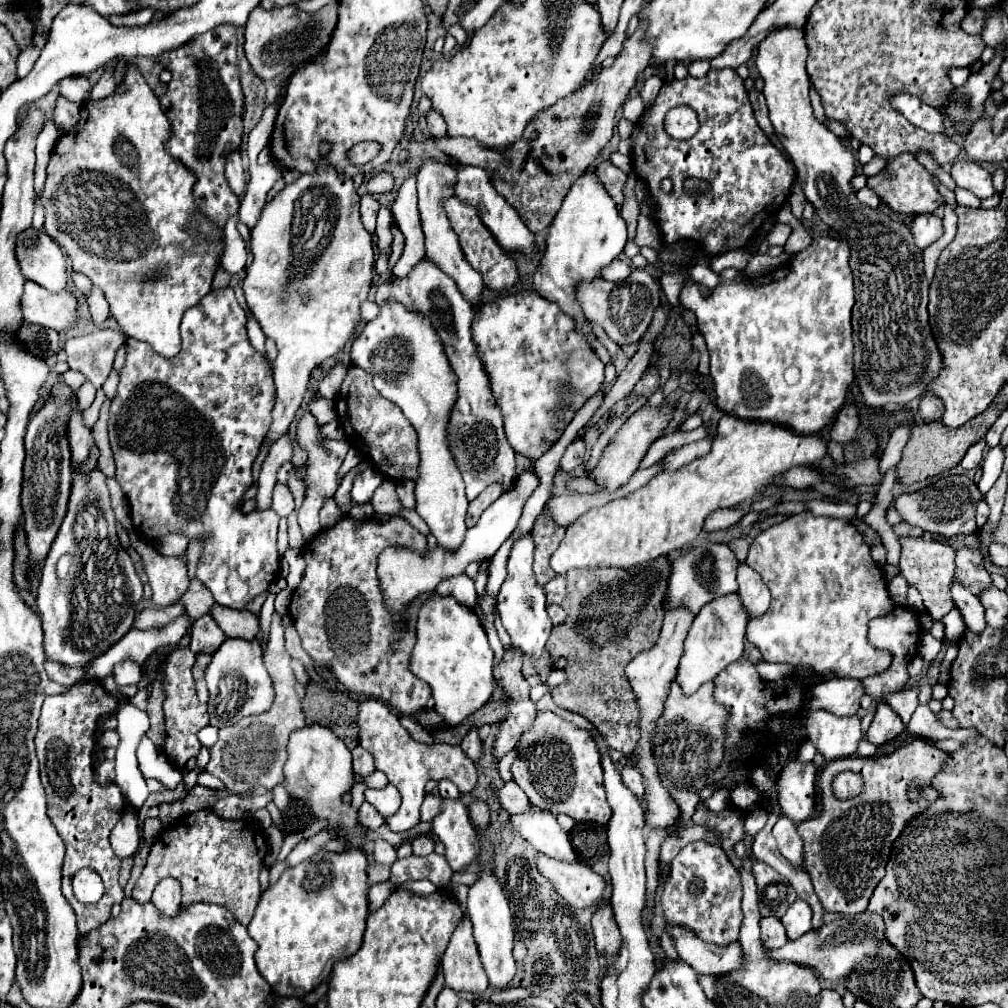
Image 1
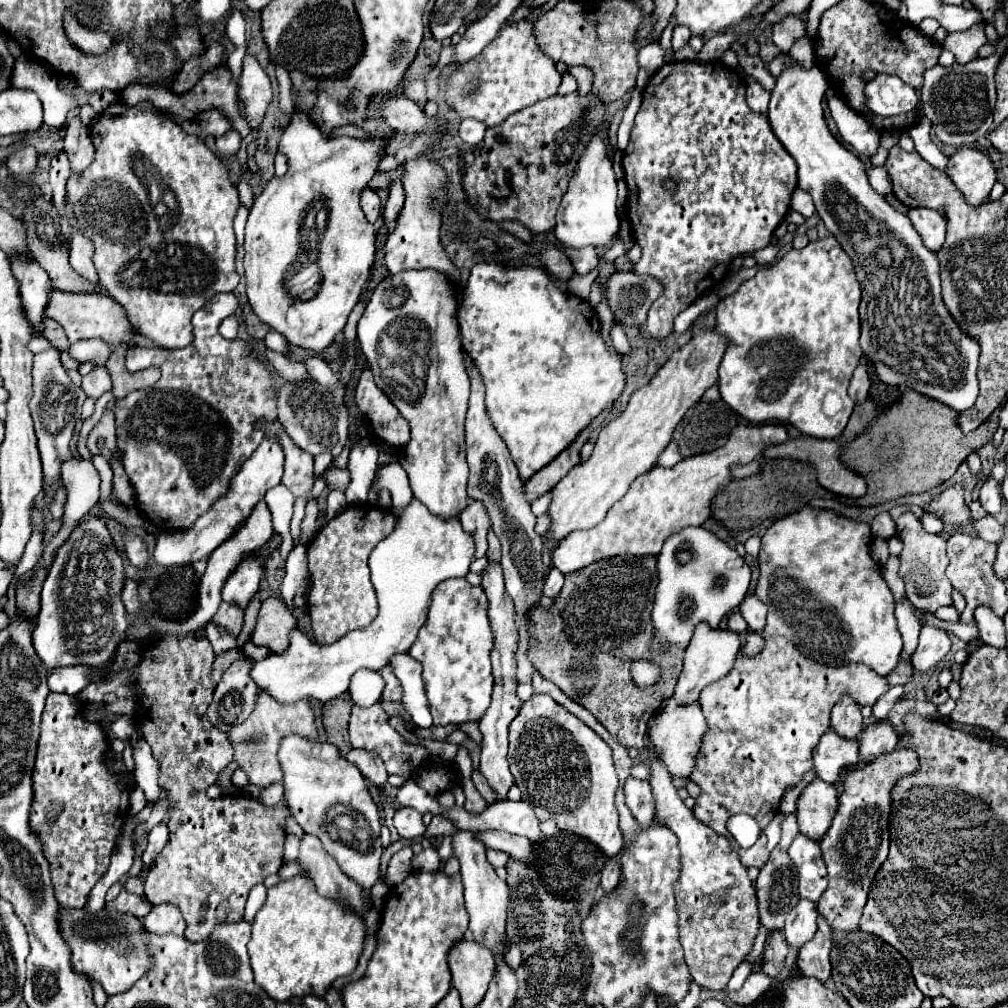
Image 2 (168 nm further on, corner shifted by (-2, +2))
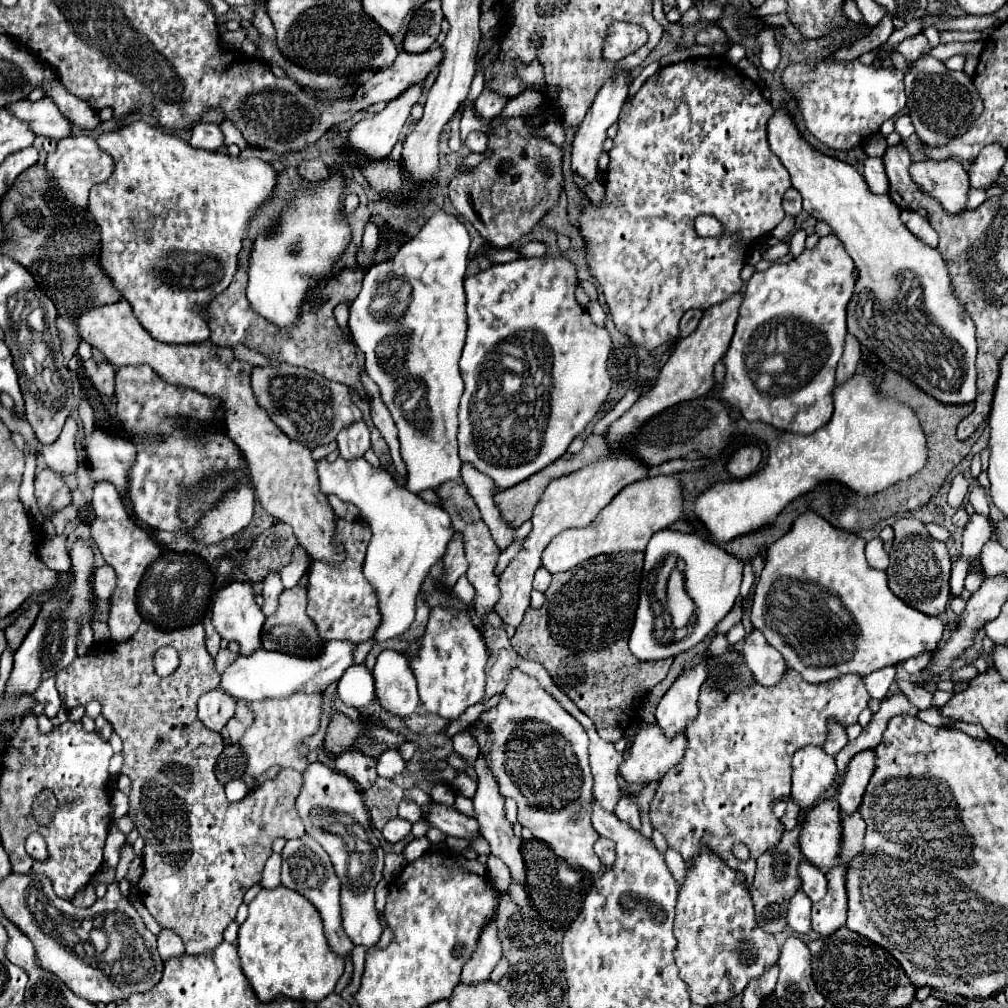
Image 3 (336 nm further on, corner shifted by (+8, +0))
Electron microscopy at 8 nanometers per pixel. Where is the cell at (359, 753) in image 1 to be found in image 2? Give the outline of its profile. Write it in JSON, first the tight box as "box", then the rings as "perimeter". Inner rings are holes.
{"box":[345,749,389,787],"perimeter":[[[351,749],[347,755],[345,755],[347,761],[351,761],[361,773],[365,779],[369,779],[371,783],[383,787],[387,783],[387,777],[389,773],[383,769],[383,761],[371,753],[371,751],[365,751],[365,749]]]}

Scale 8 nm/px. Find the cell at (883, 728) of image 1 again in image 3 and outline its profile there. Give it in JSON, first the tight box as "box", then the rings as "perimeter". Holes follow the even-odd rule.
{"box":[837,749,877,811],"perimeter":[[[873,749],[859,751],[851,761],[843,775],[841,789],[837,795],[837,801],[841,805],[841,811],[857,811],[863,799],[863,793],[869,785],[871,775],[875,773],[877,755]]]}

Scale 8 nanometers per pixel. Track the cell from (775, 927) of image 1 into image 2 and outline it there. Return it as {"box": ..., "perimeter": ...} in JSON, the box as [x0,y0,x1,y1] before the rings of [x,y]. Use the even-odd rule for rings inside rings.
{"box":[763,931,789,979],"perimeter":[[[773,931],[769,943],[767,943],[767,951],[765,951],[765,957],[763,957],[763,973],[769,975],[771,979],[773,977],[779,977],[783,967],[785,967],[785,959],[787,959],[787,953],[789,953],[789,945],[787,941],[783,939],[783,935],[779,931]]]}

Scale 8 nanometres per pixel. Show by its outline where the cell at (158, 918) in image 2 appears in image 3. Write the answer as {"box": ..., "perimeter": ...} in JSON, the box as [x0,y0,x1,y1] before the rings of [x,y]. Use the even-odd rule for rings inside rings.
{"box":[157,929,185,961],"perimeter":[[[161,929],[161,933],[157,935],[157,947],[159,947],[159,955],[163,961],[169,957],[177,957],[177,955],[185,953],[181,937],[169,929]]]}

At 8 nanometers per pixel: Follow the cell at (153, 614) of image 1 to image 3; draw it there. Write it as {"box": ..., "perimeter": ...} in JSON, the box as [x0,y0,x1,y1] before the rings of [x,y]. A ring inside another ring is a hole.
{"box":[93,565,117,601],"perimeter":[[[103,565],[95,569],[95,577],[93,577],[93,589],[95,595],[103,601],[111,601],[113,599],[113,591],[117,585],[117,577],[111,565]]]}

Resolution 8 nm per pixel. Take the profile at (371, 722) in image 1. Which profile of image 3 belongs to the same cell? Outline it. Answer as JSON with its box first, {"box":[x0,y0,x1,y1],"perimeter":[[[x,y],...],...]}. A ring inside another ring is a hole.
{"box":[383,819,411,843],"perimeter":[[[393,819],[389,821],[385,827],[383,827],[383,837],[389,841],[389,843],[397,843],[401,839],[405,839],[409,833],[411,833],[411,823],[405,821],[405,819]]]}

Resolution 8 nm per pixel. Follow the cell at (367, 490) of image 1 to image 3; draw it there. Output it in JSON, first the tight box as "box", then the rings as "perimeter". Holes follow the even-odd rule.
{"box":[337,421,371,459],"perimeter":[[[361,421],[361,423],[353,423],[353,427],[345,427],[345,431],[337,435],[337,445],[339,445],[339,453],[343,459],[363,457],[365,451],[371,449],[367,425]]]}

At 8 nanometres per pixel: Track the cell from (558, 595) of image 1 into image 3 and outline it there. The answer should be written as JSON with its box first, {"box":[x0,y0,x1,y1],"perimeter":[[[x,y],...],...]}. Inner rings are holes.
{"box":[533,567,551,591],"perimeter":[[[539,567],[537,569],[537,573],[535,573],[535,581],[533,581],[533,589],[537,589],[537,591],[545,591],[547,587],[549,587],[549,583],[551,583],[551,573],[545,569],[545,567]]]}

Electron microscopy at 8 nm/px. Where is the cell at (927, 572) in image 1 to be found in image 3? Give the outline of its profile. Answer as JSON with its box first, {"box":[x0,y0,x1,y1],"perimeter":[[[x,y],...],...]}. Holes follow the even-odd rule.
{"box":[887,517,951,617],"perimeter":[[[913,517],[897,519],[893,523],[893,531],[895,539],[893,539],[893,549],[889,553],[891,563],[887,567],[889,589],[909,607],[925,615],[935,617],[943,613],[949,603],[949,575],[951,575],[951,557],[947,553],[945,543],[929,537],[923,523]]]}

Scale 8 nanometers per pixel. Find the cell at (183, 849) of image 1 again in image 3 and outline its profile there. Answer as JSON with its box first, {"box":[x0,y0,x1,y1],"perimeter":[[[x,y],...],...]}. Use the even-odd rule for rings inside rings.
{"box":[55,623,305,953],"perimeter":[[[141,623],[139,631],[133,635],[133,639],[125,641],[125,643],[103,643],[103,645],[95,645],[87,655],[83,657],[77,657],[69,667],[65,667],[63,671],[59,671],[55,675],[57,679],[57,689],[65,701],[65,705],[69,709],[77,707],[77,705],[87,705],[89,701],[99,701],[101,707],[103,707],[103,717],[113,725],[113,731],[121,737],[123,741],[123,767],[121,767],[121,773],[129,775],[131,781],[133,781],[133,791],[129,795],[129,817],[133,819],[133,823],[139,827],[139,835],[145,837],[145,851],[143,851],[143,875],[137,883],[139,887],[139,897],[143,901],[143,905],[149,909],[149,913],[157,919],[157,923],[161,927],[167,927],[167,929],[173,929],[185,943],[185,951],[187,953],[205,953],[209,951],[211,947],[217,947],[221,941],[223,941],[223,931],[225,927],[235,919],[237,915],[237,909],[239,905],[243,903],[243,895],[249,887],[253,887],[255,883],[261,881],[261,873],[263,873],[263,867],[265,867],[265,861],[267,857],[271,855],[271,845],[277,837],[301,837],[305,833],[303,829],[303,823],[301,819],[297,819],[297,811],[293,807],[293,801],[295,801],[295,795],[297,795],[297,789],[301,789],[301,773],[299,771],[293,771],[293,769],[281,769],[277,773],[277,777],[273,779],[267,779],[257,791],[251,791],[245,799],[241,801],[227,801],[225,797],[225,791],[223,791],[223,785],[215,779],[215,761],[217,757],[221,755],[223,751],[223,739],[219,737],[219,733],[213,733],[209,731],[197,717],[197,701],[203,693],[219,687],[219,681],[221,677],[217,675],[215,671],[215,663],[213,663],[213,657],[207,653],[205,649],[205,643],[203,643],[203,625],[197,623],[193,627],[183,627],[183,629],[177,629],[177,631],[161,631],[157,627],[153,627],[151,623]],[[161,647],[175,647],[177,653],[179,653],[179,667],[177,671],[173,671],[171,675],[167,677],[159,677],[155,673],[155,651],[159,651]],[[183,847],[189,847],[189,851],[183,855],[179,851],[183,851]]]}

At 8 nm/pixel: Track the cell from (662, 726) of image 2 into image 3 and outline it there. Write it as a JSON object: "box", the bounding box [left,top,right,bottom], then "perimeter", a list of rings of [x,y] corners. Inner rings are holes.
{"box":[621,723,685,783],"perimeter":[[[657,723],[641,727],[633,737],[627,761],[621,765],[621,777],[629,783],[657,781],[681,761],[685,747],[683,733],[667,737]]]}

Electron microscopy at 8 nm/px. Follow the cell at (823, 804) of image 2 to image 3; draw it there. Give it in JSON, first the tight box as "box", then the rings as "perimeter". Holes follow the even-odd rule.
{"box":[799,799,841,871],"perimeter":[[[823,799],[803,811],[799,847],[805,859],[827,871],[837,859],[837,839],[841,839],[841,823],[835,799]]]}

